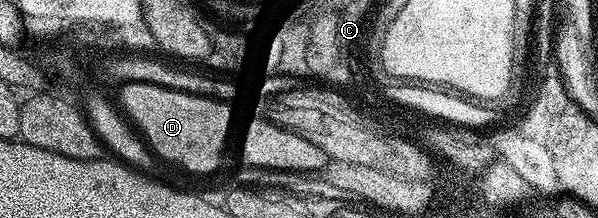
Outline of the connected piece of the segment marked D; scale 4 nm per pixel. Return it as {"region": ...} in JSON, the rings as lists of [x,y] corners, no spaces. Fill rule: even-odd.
{"region":[[[124,84],[118,90],[126,119],[138,129],[151,152],[156,157],[164,156],[180,164],[187,172],[215,174],[227,166],[223,164],[230,162],[235,148],[239,151],[238,163],[243,166],[315,174],[315,171],[318,173],[329,164],[329,158],[321,146],[309,142],[309,138],[301,138],[301,134],[270,124],[268,120],[251,118],[248,124],[239,128],[235,121],[235,108],[230,103],[209,96],[174,92],[152,84]],[[238,128],[239,137],[235,140]]]}

